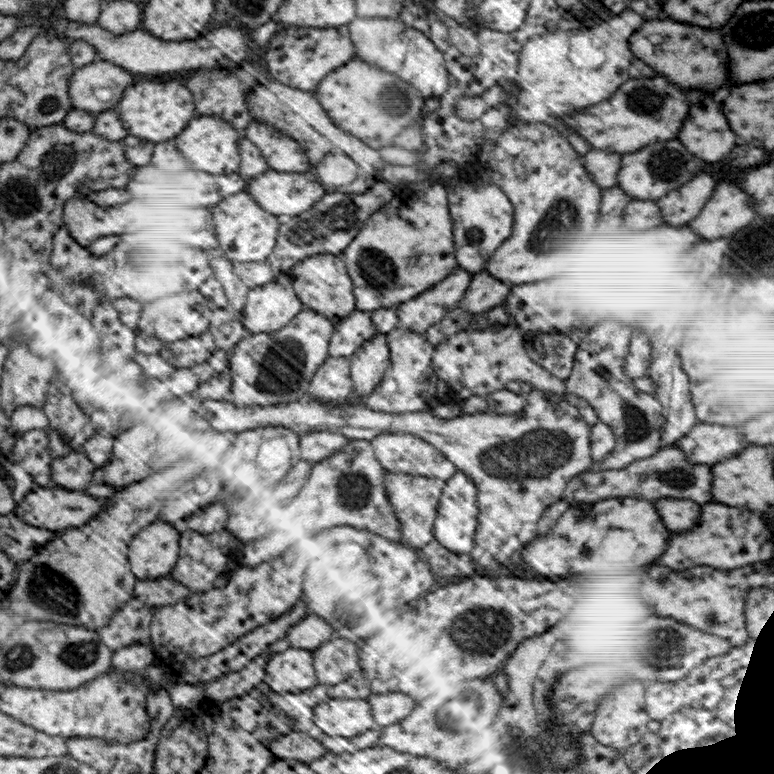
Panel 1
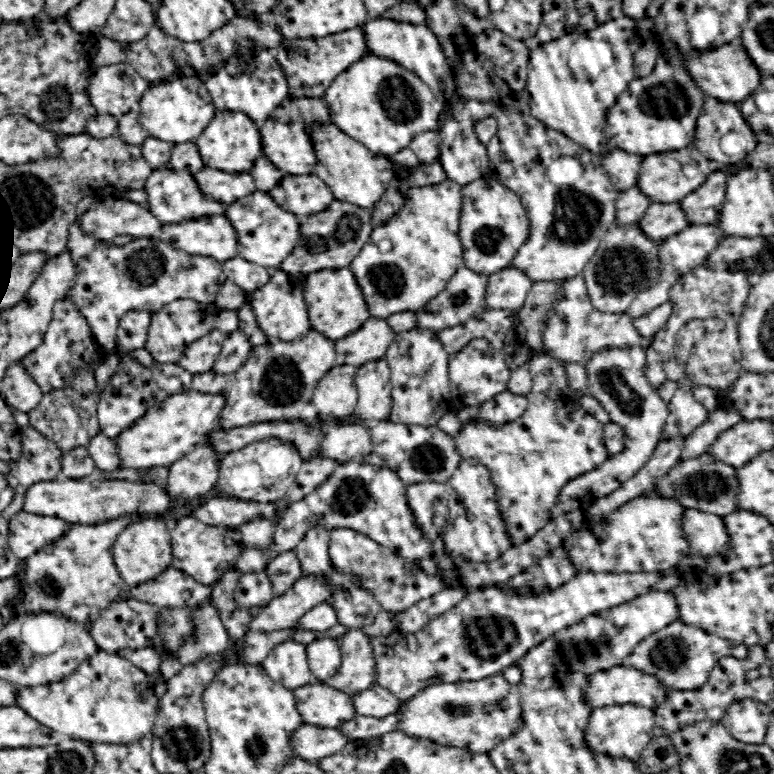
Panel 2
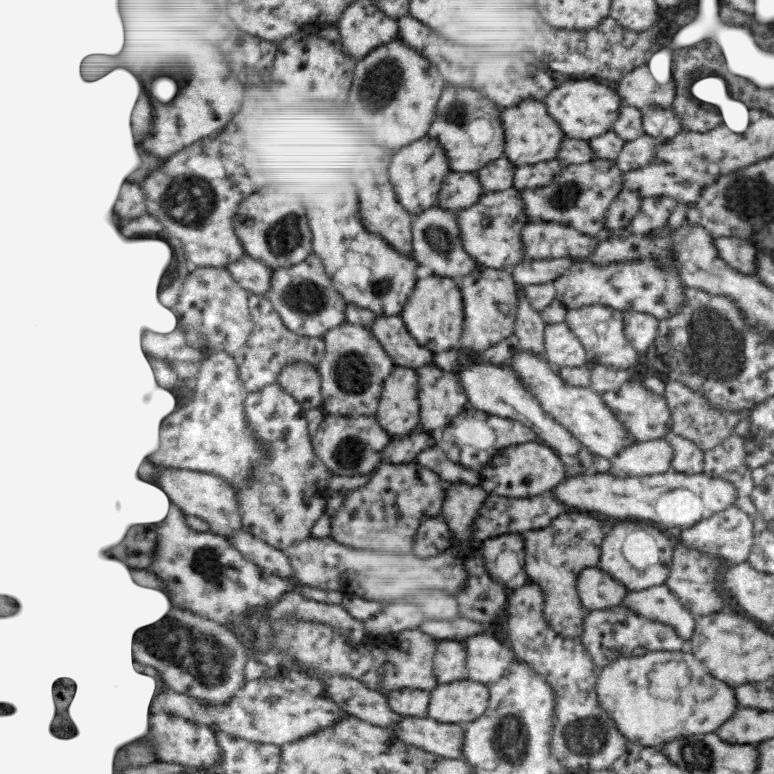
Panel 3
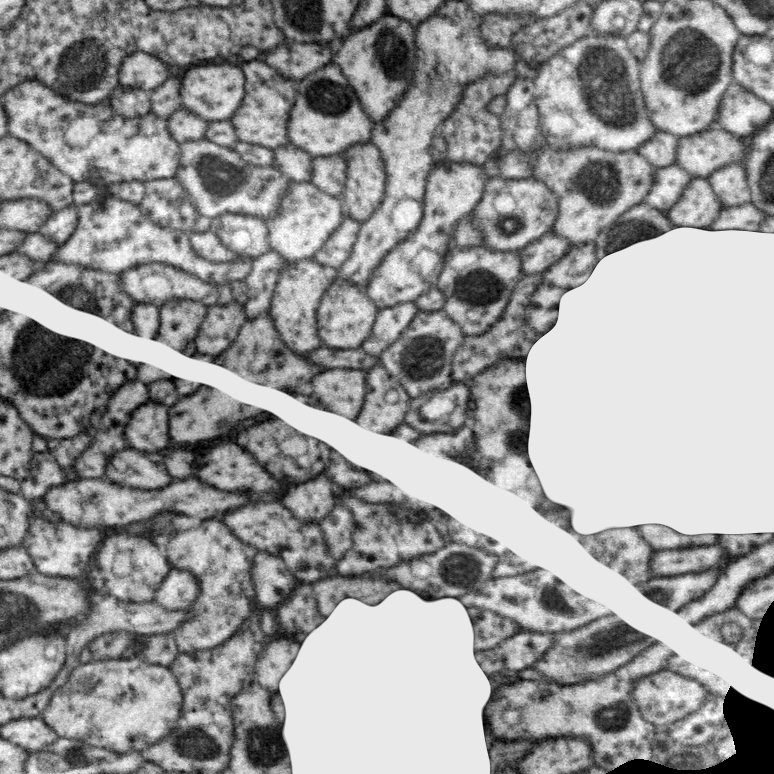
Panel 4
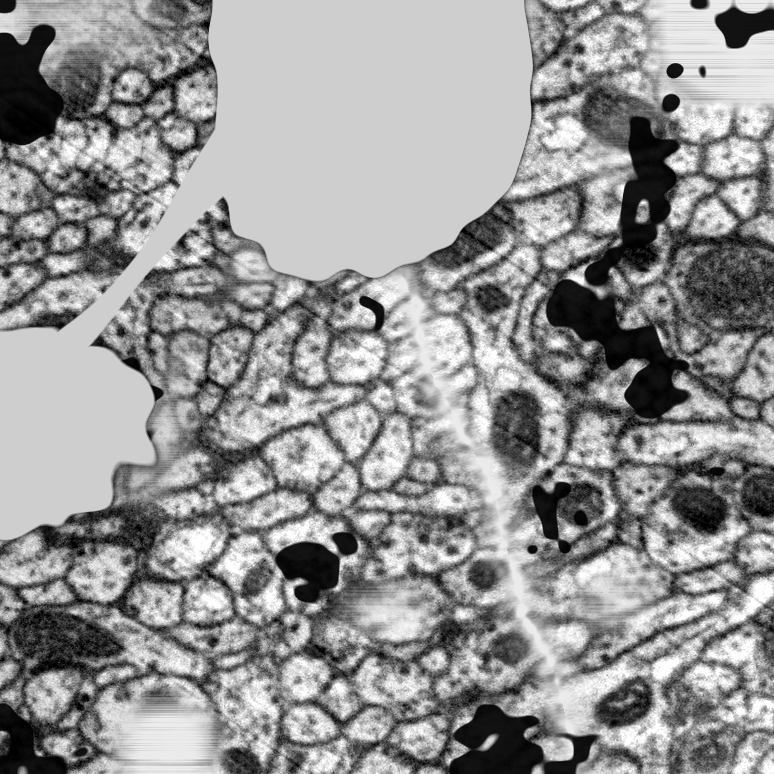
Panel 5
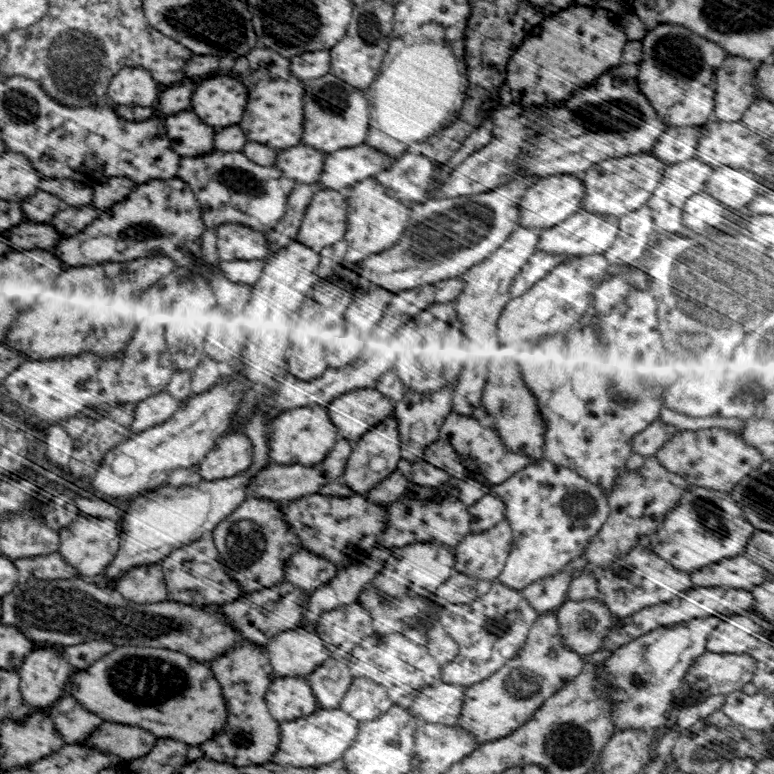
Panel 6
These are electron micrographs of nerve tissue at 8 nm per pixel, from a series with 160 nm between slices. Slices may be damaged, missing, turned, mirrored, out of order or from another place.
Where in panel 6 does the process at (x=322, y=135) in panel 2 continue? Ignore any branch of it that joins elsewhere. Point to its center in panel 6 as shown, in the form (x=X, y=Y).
(x=375, y=219)

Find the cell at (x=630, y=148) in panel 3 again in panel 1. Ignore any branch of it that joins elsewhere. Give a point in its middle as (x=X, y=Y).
(x=28, y=195)

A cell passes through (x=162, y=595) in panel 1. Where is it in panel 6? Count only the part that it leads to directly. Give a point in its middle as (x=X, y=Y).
(x=195, y=575)

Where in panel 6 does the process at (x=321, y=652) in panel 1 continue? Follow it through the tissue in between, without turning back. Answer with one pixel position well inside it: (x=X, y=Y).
(x=331, y=681)

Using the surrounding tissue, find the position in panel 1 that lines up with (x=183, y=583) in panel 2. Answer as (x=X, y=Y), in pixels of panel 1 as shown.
(x=189, y=589)

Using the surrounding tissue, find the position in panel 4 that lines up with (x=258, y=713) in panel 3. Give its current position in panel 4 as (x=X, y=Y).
(x=514, y=716)

